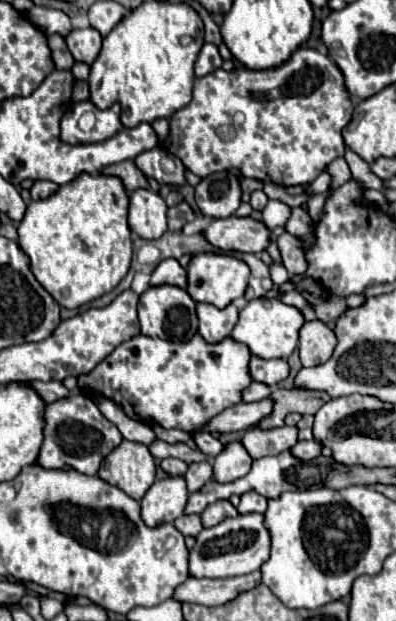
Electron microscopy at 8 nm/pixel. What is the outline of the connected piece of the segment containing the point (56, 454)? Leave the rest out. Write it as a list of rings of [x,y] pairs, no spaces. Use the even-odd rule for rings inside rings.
[[[73,394],[67,400],[47,404],[45,420],[45,440],[37,460],[37,464],[41,464],[43,468],[73,468],[77,472],[95,476],[101,460],[123,440],[117,426],[99,412],[89,396]]]

